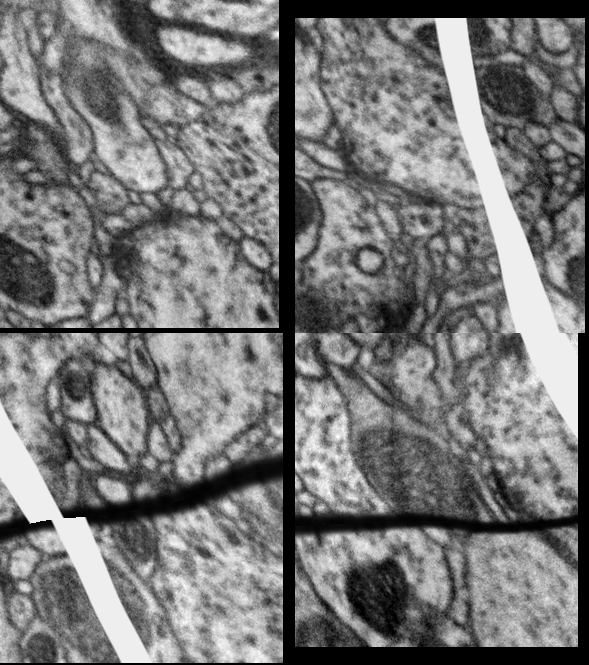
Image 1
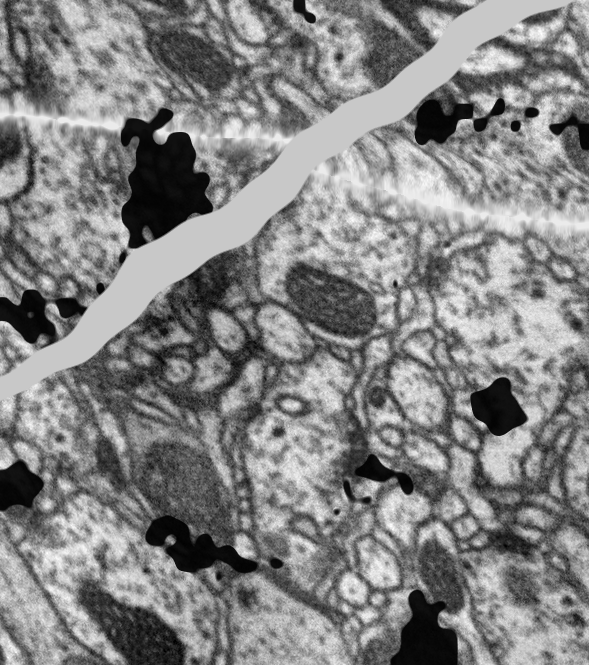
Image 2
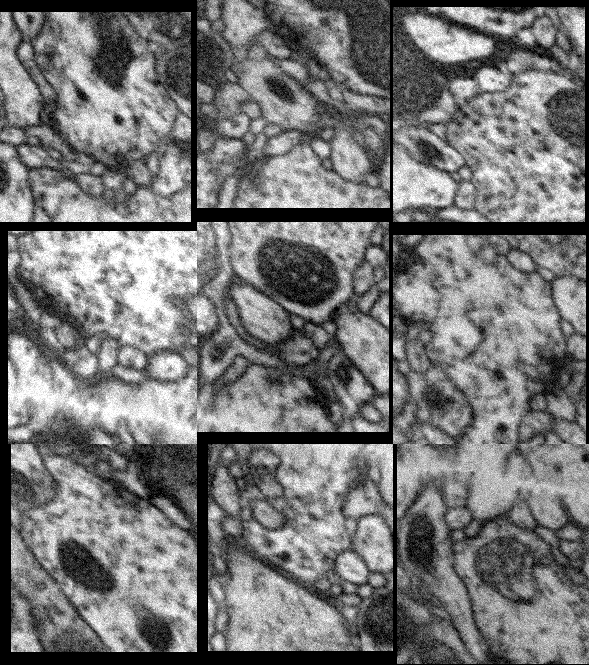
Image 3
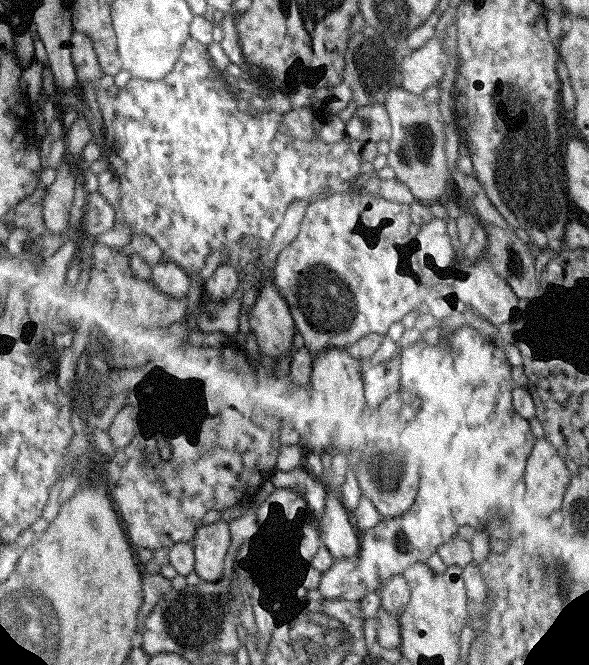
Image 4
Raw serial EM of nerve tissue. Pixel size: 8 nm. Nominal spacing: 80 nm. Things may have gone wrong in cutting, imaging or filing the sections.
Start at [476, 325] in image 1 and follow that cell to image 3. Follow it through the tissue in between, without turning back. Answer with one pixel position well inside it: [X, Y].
[202, 317]

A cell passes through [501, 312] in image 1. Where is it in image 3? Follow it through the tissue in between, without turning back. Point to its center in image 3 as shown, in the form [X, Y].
[263, 317]

